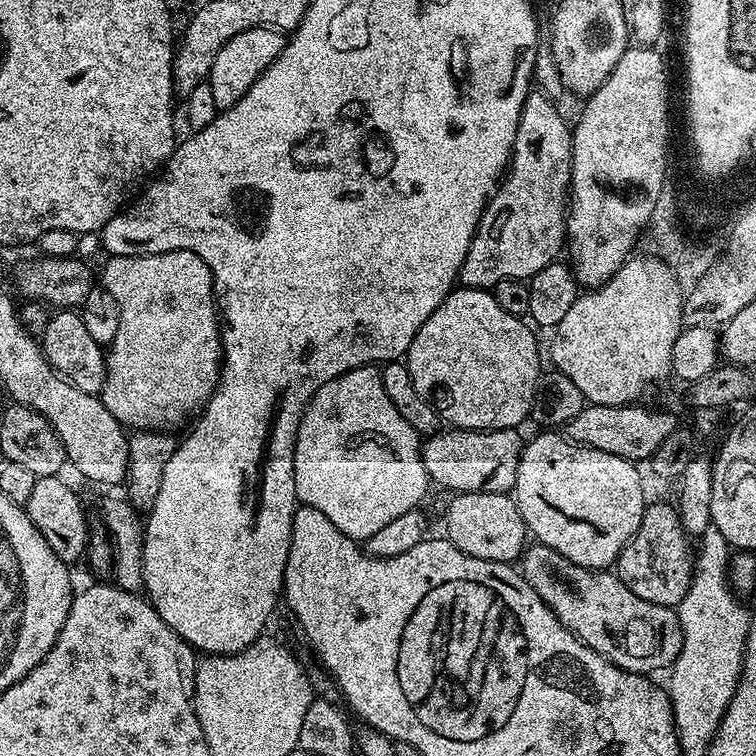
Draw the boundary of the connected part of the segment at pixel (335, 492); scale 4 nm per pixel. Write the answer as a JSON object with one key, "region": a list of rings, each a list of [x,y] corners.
{"region":[[[372,366],[350,370],[330,382],[326,382],[326,386],[322,386],[316,391],[312,395],[312,401],[305,406],[304,412],[300,416],[296,449],[294,450],[296,499],[303,507],[313,508],[320,511],[321,514],[326,514],[326,518],[330,518],[330,522],[334,522],[334,526],[338,526],[338,530],[342,530],[342,534],[346,534],[351,540],[367,542],[374,534],[378,534],[378,530],[382,530],[382,526],[394,522],[394,518],[423,505],[424,495],[427,494],[428,488],[430,489],[430,481],[426,474],[426,466],[420,457],[421,447],[422,437],[420,433],[414,430],[414,426],[410,426],[410,422],[406,422],[406,418],[402,418],[402,414],[398,414],[398,410],[394,410],[390,398],[386,398],[386,390],[382,390],[382,378],[379,371]]]}

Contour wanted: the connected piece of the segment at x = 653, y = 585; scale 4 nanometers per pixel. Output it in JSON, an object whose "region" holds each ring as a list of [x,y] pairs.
{"region":[[[649,503],[644,517],[628,545],[620,551],[614,571],[619,580],[638,598],[654,602],[658,606],[676,608],[686,598],[694,575],[694,550],[688,546],[690,537],[684,531],[677,509],[670,503]]]}

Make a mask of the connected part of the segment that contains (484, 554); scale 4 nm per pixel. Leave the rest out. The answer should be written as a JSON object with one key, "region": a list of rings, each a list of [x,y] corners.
{"region":[[[461,492],[451,498],[453,500],[448,504],[444,524],[448,527],[446,539],[455,548],[483,560],[493,560],[503,564],[519,561],[530,533],[515,499],[509,493]]]}

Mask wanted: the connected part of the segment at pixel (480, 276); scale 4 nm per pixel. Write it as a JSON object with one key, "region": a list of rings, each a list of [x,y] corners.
{"region":[[[514,138],[514,146],[512,147],[512,158],[510,161],[510,171],[503,177],[502,183],[508,187],[508,240],[502,240],[504,236],[496,234],[496,228],[492,228],[492,218],[490,218],[490,206],[487,204],[484,212],[480,215],[480,221],[476,227],[476,233],[472,235],[472,241],[469,249],[466,250],[466,256],[460,266],[459,283],[465,288],[483,288],[485,290],[495,289],[498,282],[503,280],[522,280],[529,281],[534,274],[538,274],[538,270],[542,270],[547,264],[553,263],[557,259],[556,256],[560,252],[560,247],[566,244],[566,193],[569,191],[572,182],[572,138],[548,138],[548,140],[519,140]]]}

